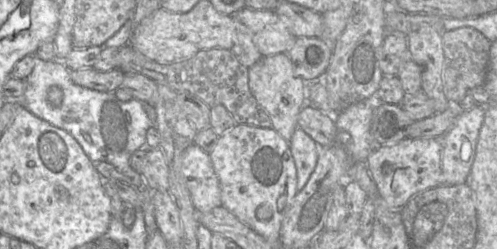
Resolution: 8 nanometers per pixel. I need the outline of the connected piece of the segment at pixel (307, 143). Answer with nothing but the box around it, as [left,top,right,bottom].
[289,127,319,190]

